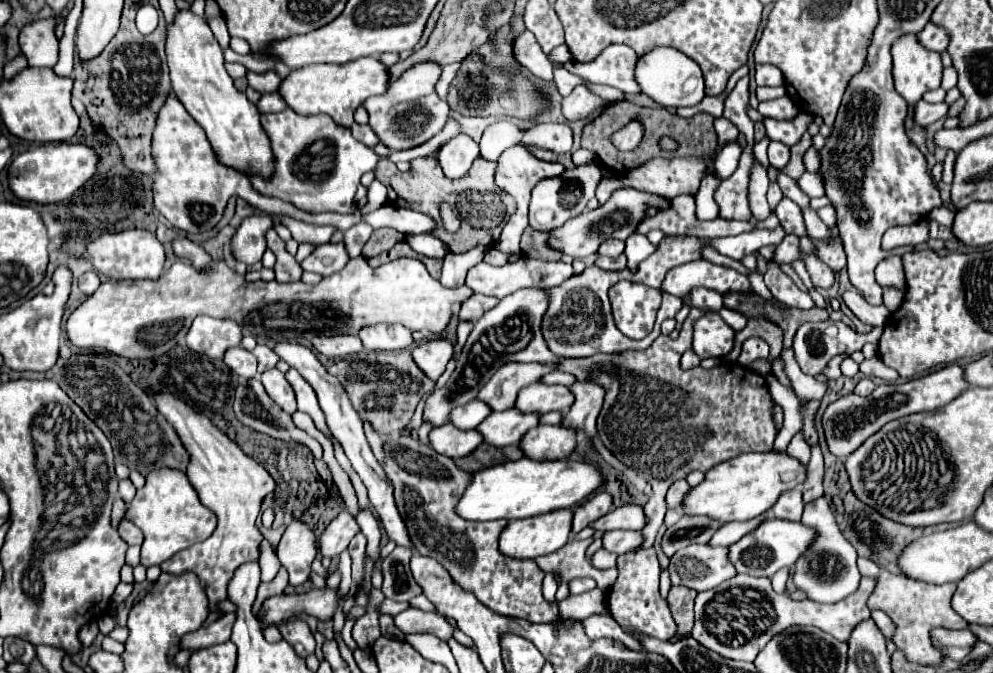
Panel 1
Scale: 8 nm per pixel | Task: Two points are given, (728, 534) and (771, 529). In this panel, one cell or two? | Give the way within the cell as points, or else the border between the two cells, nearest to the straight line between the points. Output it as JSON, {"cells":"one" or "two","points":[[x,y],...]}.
{"cells":"two","points":[[729,547],[739,542],[739,539],[746,537],[750,532],[758,529],[762,522],[773,517]]}

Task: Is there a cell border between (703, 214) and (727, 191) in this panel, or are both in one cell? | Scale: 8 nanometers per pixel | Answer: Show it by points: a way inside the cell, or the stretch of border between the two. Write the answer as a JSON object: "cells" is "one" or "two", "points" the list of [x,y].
{"cells":"two","points":[[719,217],[719,206],[718,203],[714,200],[713,195],[715,194],[715,191],[717,190],[717,185],[720,182]]}

